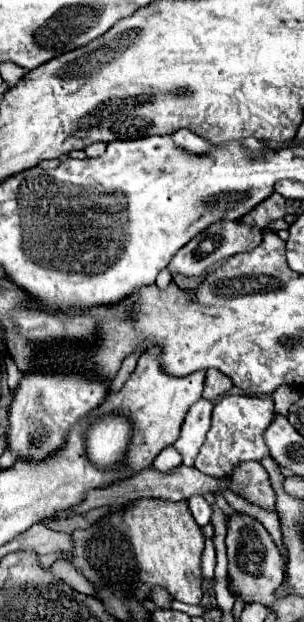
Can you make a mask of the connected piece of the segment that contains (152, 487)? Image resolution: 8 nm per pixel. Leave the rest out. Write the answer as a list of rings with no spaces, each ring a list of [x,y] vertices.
[[[180,466],[172,474],[160,474],[154,468],[146,468],[138,476],[128,478],[128,480],[122,480],[120,484],[114,484],[114,486],[108,486],[108,488],[100,488],[100,490],[88,492],[88,496],[84,498],[84,502],[80,502],[78,506],[74,506],[72,510],[78,512],[78,514],[84,514],[84,512],[88,512],[92,508],[100,508],[100,506],[122,506],[122,504],[130,504],[130,502],[134,502],[138,498],[160,498],[160,500],[180,502],[180,500],[190,500],[196,494],[200,494],[200,496],[204,496],[208,492],[218,494],[218,490],[228,488],[228,484],[230,484],[228,480],[212,478],[212,476],[202,474],[200,470],[188,468],[188,466]]]

